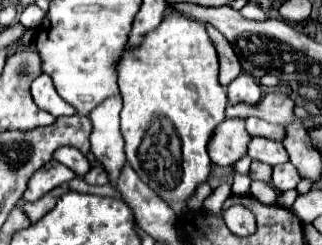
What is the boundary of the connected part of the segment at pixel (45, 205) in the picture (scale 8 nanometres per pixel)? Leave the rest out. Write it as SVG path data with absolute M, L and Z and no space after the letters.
M59 186L59 188L55 188L53 192L47 192L41 200L37 200L37 202L25 202L23 204L23 210L25 210L25 214L29 216L29 220L31 222L37 222L39 218L43 218L53 206L55 206L55 202L63 196L63 194L67 194L69 192L69 186Z

